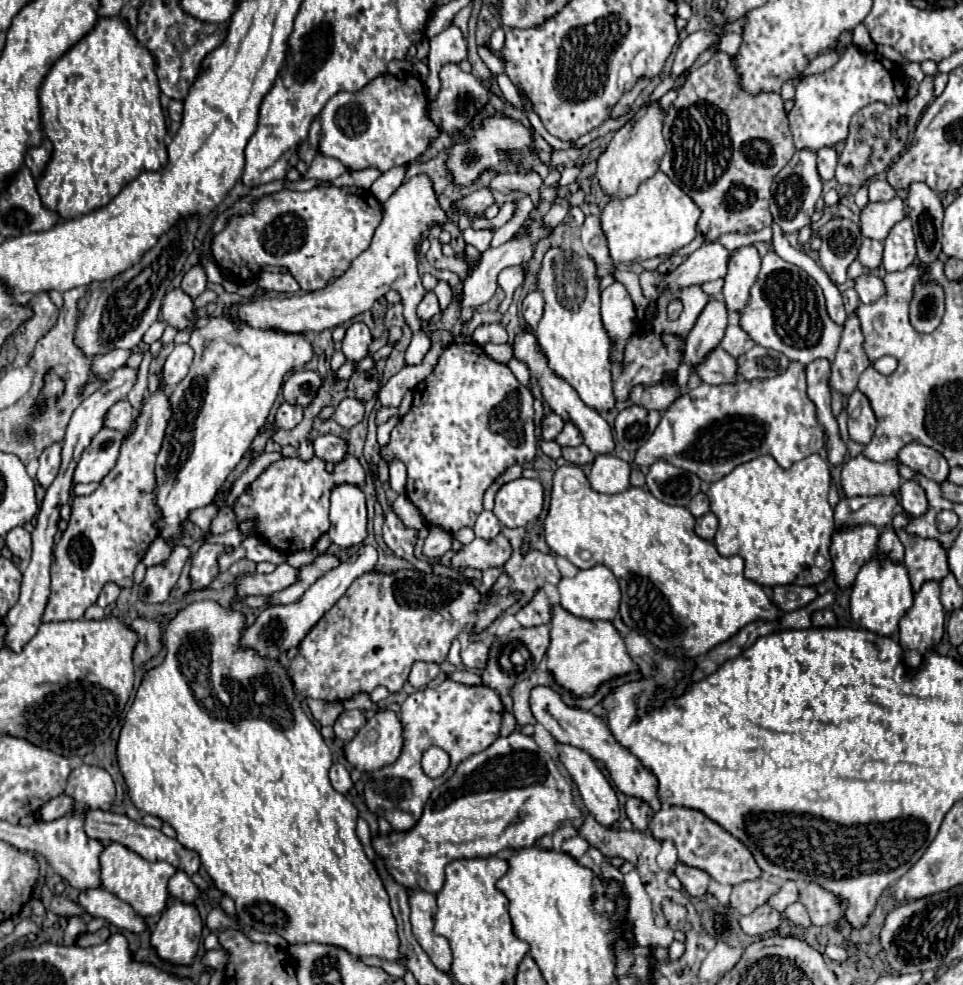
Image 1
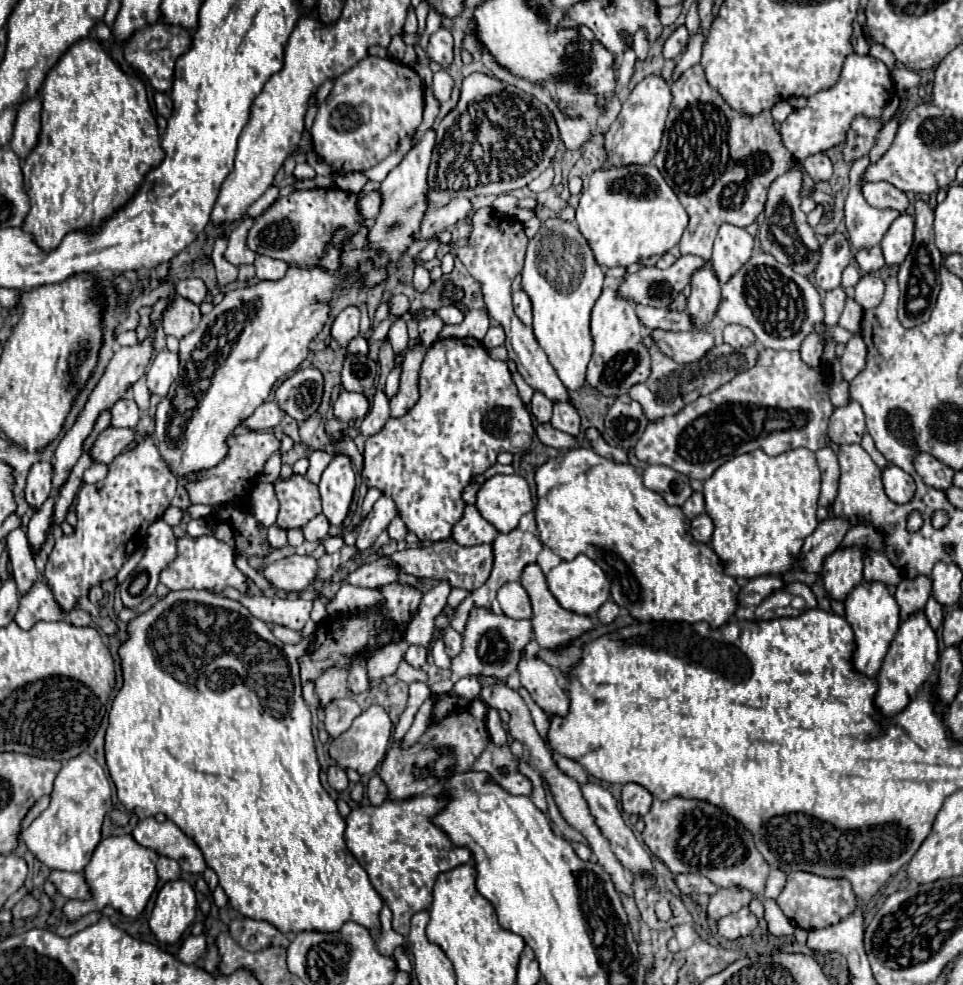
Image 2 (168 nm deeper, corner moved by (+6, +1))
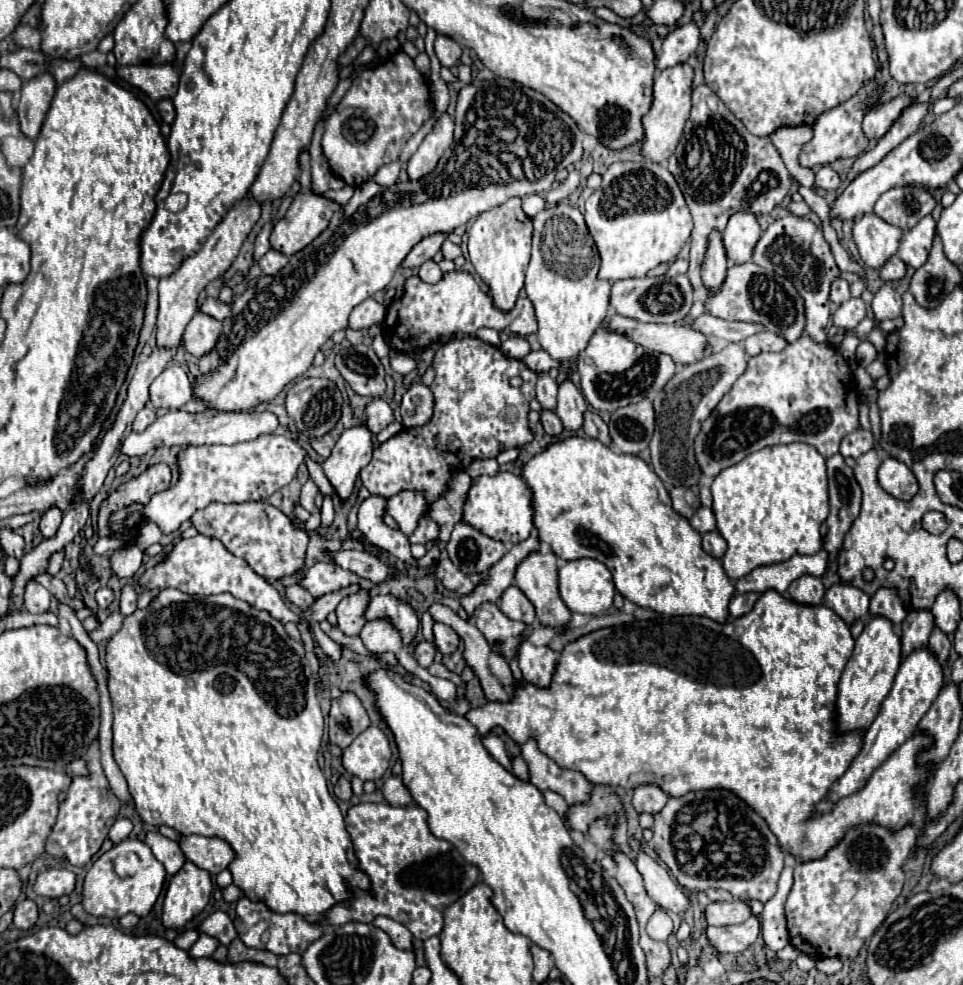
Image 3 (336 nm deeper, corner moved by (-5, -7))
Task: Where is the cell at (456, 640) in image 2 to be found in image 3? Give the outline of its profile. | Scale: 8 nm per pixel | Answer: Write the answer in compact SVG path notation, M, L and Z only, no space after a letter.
M437 621L433 623L433 639L435 639L435 647L445 655L451 655L459 645L457 633L449 625Z

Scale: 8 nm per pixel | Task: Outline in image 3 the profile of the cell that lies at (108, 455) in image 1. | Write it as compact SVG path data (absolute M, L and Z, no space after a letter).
M179 409L179 411L167 413L165 417L159 417L143 433L129 433L121 451L125 455L133 457L133 455L145 455L157 447L173 447L173 445L211 445L211 443L235 445L235 443L243 443L243 441L253 441L265 433L273 433L277 429L277 425L279 425L279 421L273 413L259 413L259 411L227 413L227 411L215 411L215 409L187 413L187 411Z

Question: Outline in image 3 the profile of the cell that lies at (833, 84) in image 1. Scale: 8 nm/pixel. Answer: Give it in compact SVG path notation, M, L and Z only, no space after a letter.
M869 81L855 97L851 97L849 101L845 101L845 103L841 103L841 105L837 105L835 109L831 109L831 111L825 111L819 119L817 119L817 123L813 125L813 139L801 149L801 153L799 153L799 163L803 165L803 167L813 167L813 165L829 165L829 163L833 163L835 159L841 159L841 157L857 157L857 155L861 155L865 149L867 149L867 145L869 145L869 139L863 135L863 131L861 131L861 121L863 121L863 115L865 115L865 99L873 93L873 91L877 91L877 93L881 93L881 85L877 83L877 81Z

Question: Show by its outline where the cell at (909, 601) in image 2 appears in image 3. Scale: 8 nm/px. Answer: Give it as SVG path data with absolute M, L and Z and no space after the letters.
M909 611L901 623L901 657L905 659L915 649L927 647L929 635L933 631L931 611Z

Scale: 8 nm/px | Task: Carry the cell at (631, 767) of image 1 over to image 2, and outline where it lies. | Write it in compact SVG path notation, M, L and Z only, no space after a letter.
M522 657L518 665L522 687L530 693L534 703L548 717L566 717L570 711L570 697L558 681L556 671L540 659Z

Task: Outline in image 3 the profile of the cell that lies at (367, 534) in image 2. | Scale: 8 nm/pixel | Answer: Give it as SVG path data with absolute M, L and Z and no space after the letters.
M403 489L397 495L389 497L387 501L387 513L399 523L401 531L409 537L417 525L419 519L427 513L427 499L421 491L411 491L411 489Z

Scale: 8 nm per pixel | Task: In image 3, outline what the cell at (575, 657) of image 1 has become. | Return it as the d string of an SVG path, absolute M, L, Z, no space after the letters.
M529 553L517 565L515 585L535 605L537 619L545 627L563 627L571 621L571 613L557 591L557 557L553 553Z

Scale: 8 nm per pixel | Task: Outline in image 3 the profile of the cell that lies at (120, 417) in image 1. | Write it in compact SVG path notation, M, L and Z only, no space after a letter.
M143 407L143 409L137 413L135 421L133 421L133 431L135 431L135 433L145 431L155 419L157 419L157 413L155 413L151 407Z

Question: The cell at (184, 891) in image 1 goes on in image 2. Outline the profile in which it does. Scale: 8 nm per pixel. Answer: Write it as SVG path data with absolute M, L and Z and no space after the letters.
M160 857L158 859L158 877L168 883L168 881L176 881L176 879L182 879L182 869L178 867L178 863L174 863L174 859L166 859L166 857Z

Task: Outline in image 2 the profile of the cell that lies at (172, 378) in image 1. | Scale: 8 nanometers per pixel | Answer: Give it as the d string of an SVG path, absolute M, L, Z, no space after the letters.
M162 351L156 355L148 369L148 389L160 397L166 395L174 379L178 377L180 363L178 363L178 353L172 351Z

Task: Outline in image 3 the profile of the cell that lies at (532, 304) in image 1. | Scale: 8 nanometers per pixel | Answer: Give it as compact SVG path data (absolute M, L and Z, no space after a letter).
M457 269L443 273L441 281L433 285L423 283L417 275L405 279L403 295L387 307L387 315L383 319L383 335L389 347L407 355L431 347L433 343L447 341L455 335L475 335L475 331L481 327L491 327L515 335L531 335L537 331L537 319L527 297L519 297L511 311L501 311L493 305L491 295L483 293L467 271Z

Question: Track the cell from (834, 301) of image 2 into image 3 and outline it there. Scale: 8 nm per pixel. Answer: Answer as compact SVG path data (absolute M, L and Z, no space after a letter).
M849 299L841 307L837 307L833 315L833 325L837 327L855 327L865 317L865 303L861 299Z

